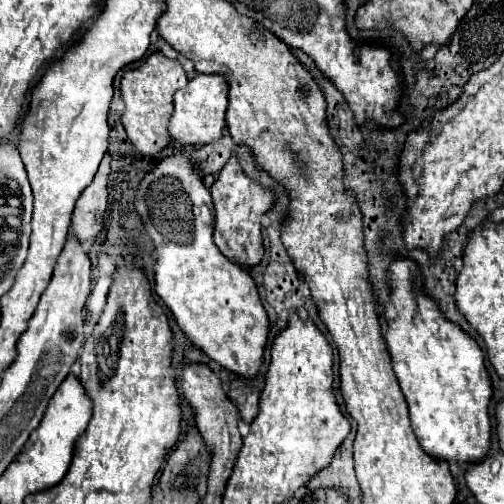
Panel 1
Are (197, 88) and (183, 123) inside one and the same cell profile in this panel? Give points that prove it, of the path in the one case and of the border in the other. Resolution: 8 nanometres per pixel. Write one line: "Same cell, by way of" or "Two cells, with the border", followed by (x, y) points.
Same cell, by way of (189, 116)

